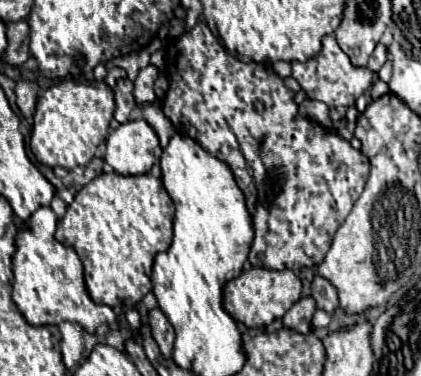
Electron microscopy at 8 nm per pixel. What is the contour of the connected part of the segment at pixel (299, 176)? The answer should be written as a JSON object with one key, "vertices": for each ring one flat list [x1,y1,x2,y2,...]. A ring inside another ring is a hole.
{"vertices":[[198,22,192,30,176,40,178,56,170,66,170,90,164,98,164,114,176,122,196,130,196,142,202,148,226,162,236,178,236,184,244,190,246,206,254,220,254,244,250,250,250,264,270,270,302,270,316,266,324,260,332,238,340,224,350,214,354,202,364,190,370,164,368,158,350,146,340,136,330,136,318,122,306,120,298,114,294,92,284,86,284,80,270,72,264,64,240,62,230,56,224,46,214,38,206,22]]}

